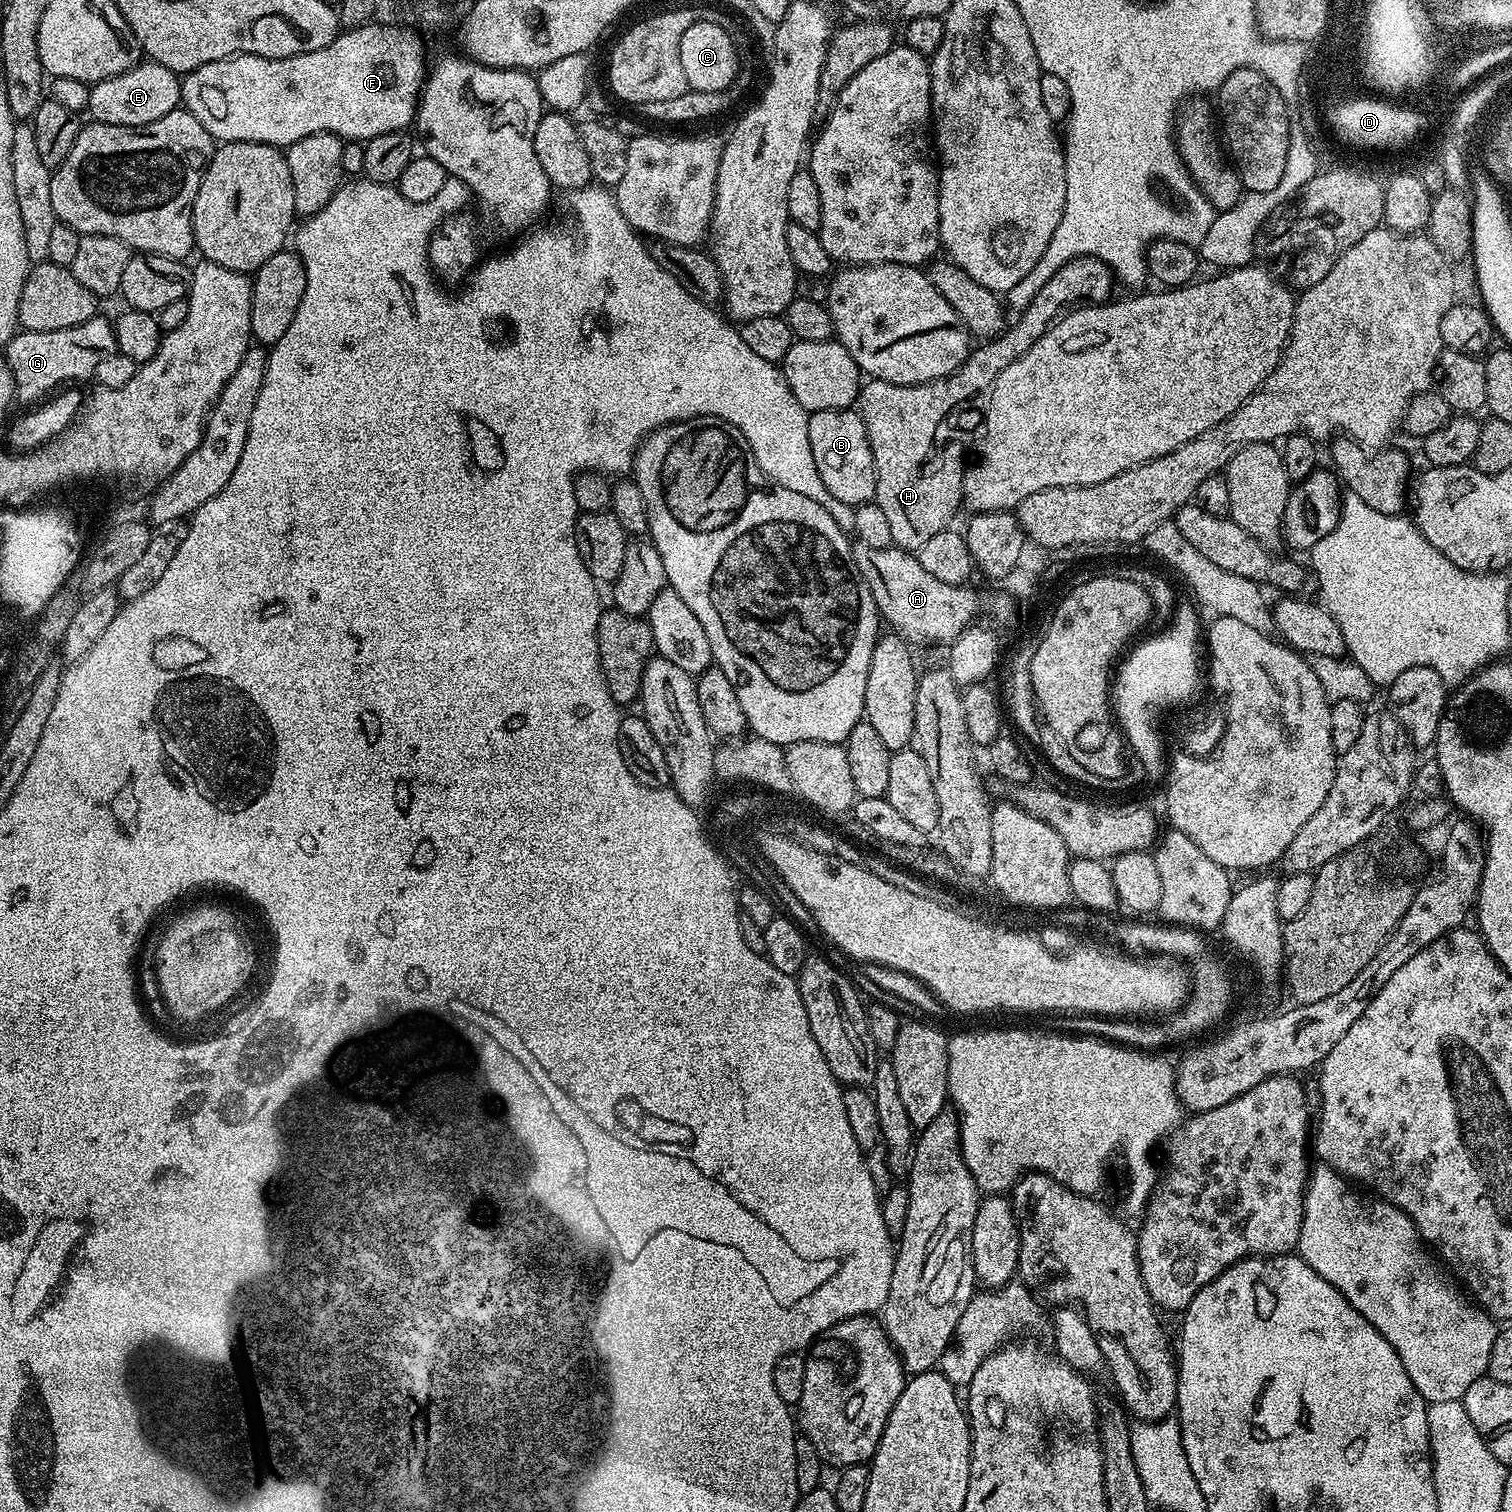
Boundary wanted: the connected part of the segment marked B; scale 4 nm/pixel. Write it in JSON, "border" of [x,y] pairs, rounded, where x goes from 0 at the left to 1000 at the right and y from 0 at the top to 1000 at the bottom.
{"border":[[[555,270],[538,272],[534,276],[534,284],[536,298],[538,298],[538,308],[541,308],[541,313],[544,313],[546,324],[549,324],[554,332],[564,335],[577,333],[579,330],[579,309],[568,272]]]}

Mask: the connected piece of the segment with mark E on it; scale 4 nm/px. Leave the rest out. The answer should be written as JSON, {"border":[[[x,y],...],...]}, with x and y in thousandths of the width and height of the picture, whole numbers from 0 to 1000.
{"border":[[[93,41],[75,52],[60,56],[61,62],[57,74],[64,82],[93,85],[99,81],[104,81],[104,78],[110,78],[110,75],[120,71],[120,55],[120,51],[110,44]]]}

